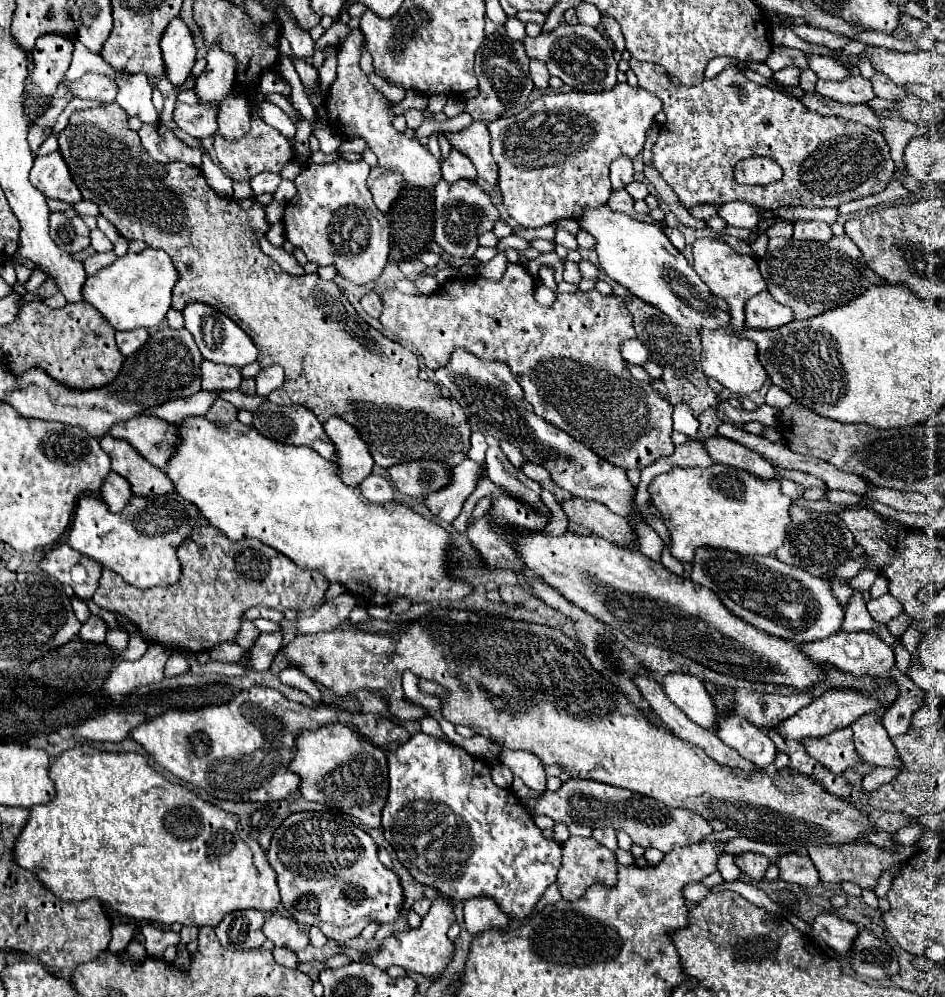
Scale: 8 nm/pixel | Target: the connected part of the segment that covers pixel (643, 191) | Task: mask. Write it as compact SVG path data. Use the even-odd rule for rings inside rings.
M633 180L627 188L625 188L629 194L631 194L631 198L635 198L635 200L643 200L649 192L647 192L647 186L643 184L643 182L637 182L637 180Z

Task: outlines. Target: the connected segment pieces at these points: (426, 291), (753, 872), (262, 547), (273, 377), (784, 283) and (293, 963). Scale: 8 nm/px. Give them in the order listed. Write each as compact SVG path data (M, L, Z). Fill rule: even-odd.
M423 276L423 278L417 278L415 282L415 288L417 288L417 292L419 294L423 294L423 296L429 296L429 294L433 294L435 290L437 290L437 280L435 278L431 278L431 276Z
M743 852L743 854L735 854L735 864L741 868L743 874L751 876L753 880L763 880L763 874L771 862L763 854Z
M199 526L177 550L183 566L181 580L167 588L139 590L125 584L121 576L103 568L95 604L131 618L143 634L165 646L179 646L189 652L203 652L219 642L231 642L239 630L241 614L253 606L291 608L305 612L323 604L327 580L317 570L295 566L281 552L259 540L229 540L215 526Z
M281 366L263 368L263 370L255 376L255 382L257 382L257 394L259 394L259 396L267 396L269 392L277 390L277 388L283 384L283 368L281 368Z
M833 236L827 242L803 242L795 238L771 238L767 254L759 260L759 270L769 294L795 312L795 320L807 320L843 306L863 294L881 278L863 264L861 250L847 236Z
M275 948L275 950L273 950L273 956L275 956L275 960L277 960L279 964L283 964L283 966L287 966L287 968L297 970L297 966L299 966L297 954L295 954L293 950L289 950L289 948Z

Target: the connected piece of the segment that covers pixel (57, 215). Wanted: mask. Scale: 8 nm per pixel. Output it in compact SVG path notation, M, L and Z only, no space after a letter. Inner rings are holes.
M53 212L51 238L67 254L77 254L79 250L89 246L89 228L79 216L67 218L63 212Z

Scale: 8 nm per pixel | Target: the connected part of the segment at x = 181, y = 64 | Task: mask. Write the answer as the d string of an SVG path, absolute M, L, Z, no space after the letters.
M181 16L171 20L167 30L163 32L161 50L167 62L167 80L171 80L175 86L181 86L191 76L191 68L197 60L193 32Z

